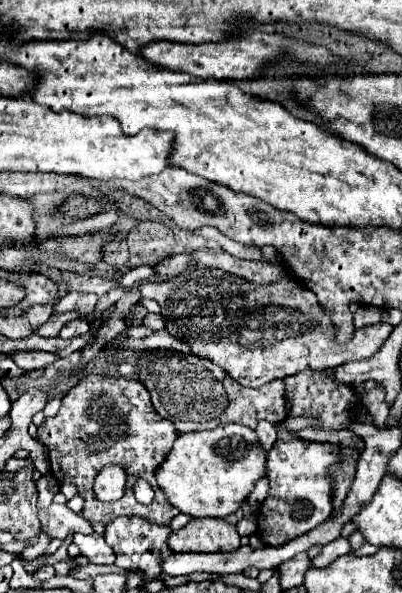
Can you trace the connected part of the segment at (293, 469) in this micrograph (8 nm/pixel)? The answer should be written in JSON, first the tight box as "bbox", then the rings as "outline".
{"bbox":[257,422,341,546],"outline":[[[287,422],[277,424],[277,440],[267,452],[269,496],[261,504],[257,532],[269,546],[285,544],[287,540],[309,532],[329,518],[333,512],[333,490],[329,468],[341,460],[341,446],[327,442],[311,442],[287,430]]]}

